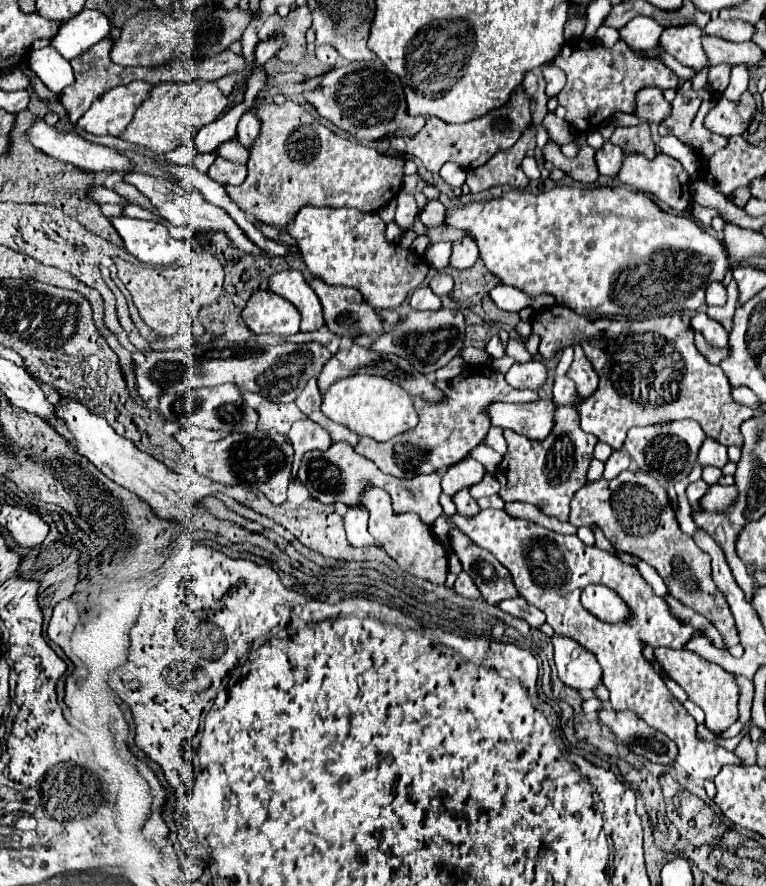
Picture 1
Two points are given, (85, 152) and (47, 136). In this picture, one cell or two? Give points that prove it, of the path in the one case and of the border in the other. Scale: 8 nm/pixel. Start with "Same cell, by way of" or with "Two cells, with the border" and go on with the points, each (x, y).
Same cell, by way of (66, 149)

